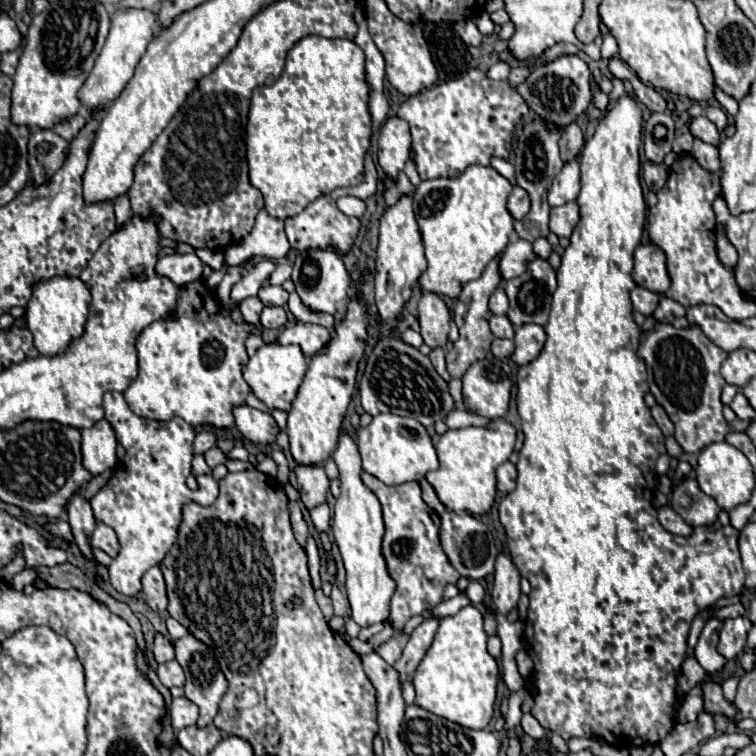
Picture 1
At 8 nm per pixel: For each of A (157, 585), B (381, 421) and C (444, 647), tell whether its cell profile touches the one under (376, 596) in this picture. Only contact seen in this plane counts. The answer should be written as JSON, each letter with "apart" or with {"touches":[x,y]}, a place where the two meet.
{"A":"apart","B":{"touches":[359,454]},"C":"apart"}

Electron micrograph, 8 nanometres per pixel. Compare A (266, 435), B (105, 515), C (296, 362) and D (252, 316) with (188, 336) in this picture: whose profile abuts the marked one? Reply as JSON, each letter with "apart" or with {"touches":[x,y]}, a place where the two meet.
{"A":{"touches":[232,412]},"B":{"touches":[154,418]},"C":{"touches":[243,377]},"D":{"touches":[252,323]}}

